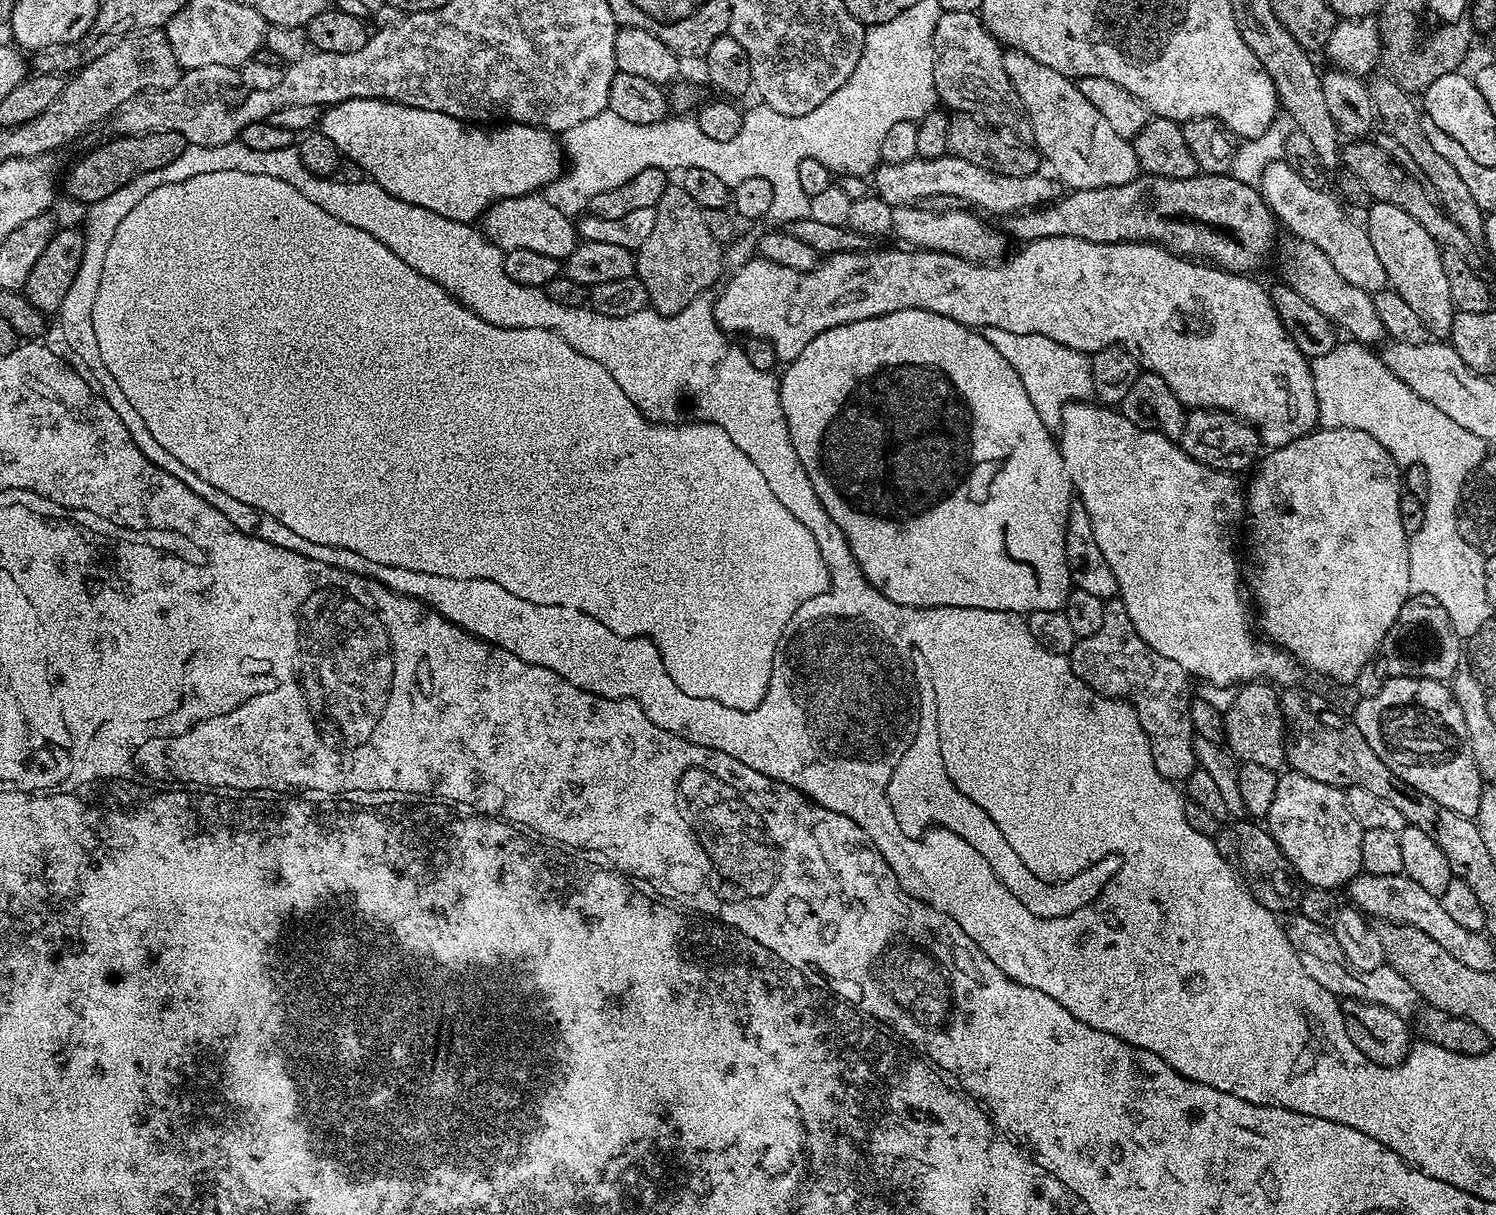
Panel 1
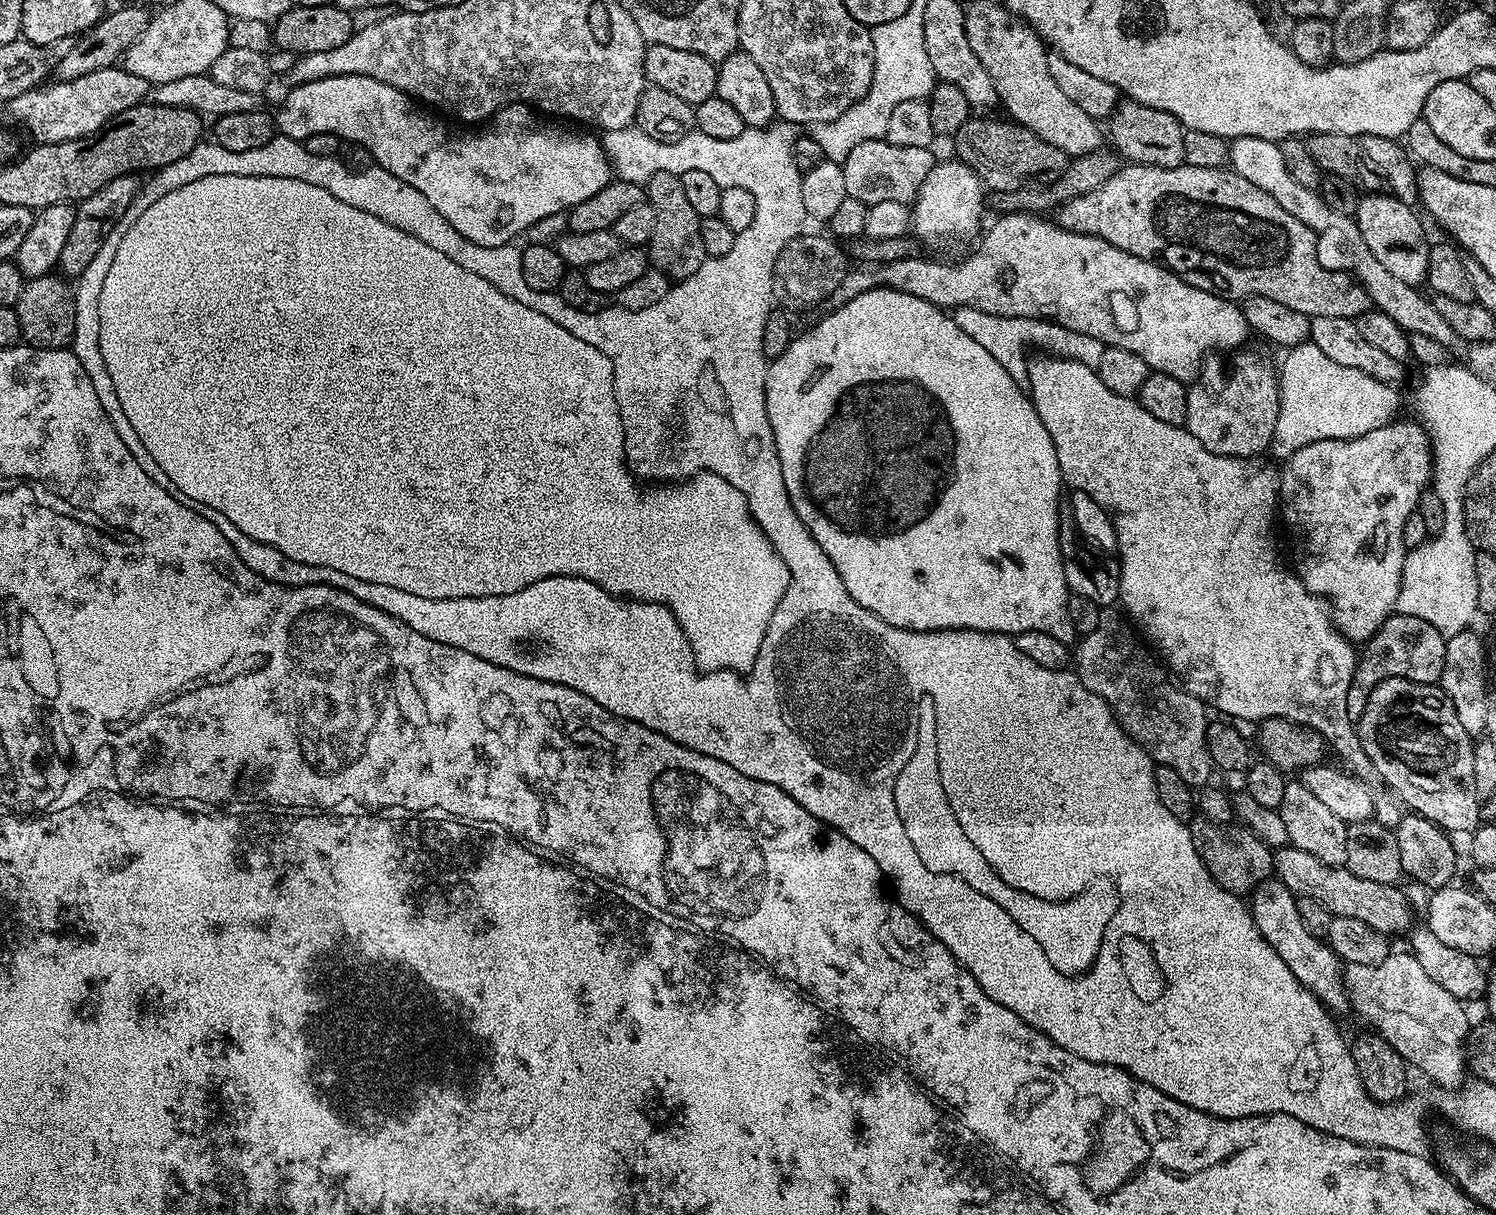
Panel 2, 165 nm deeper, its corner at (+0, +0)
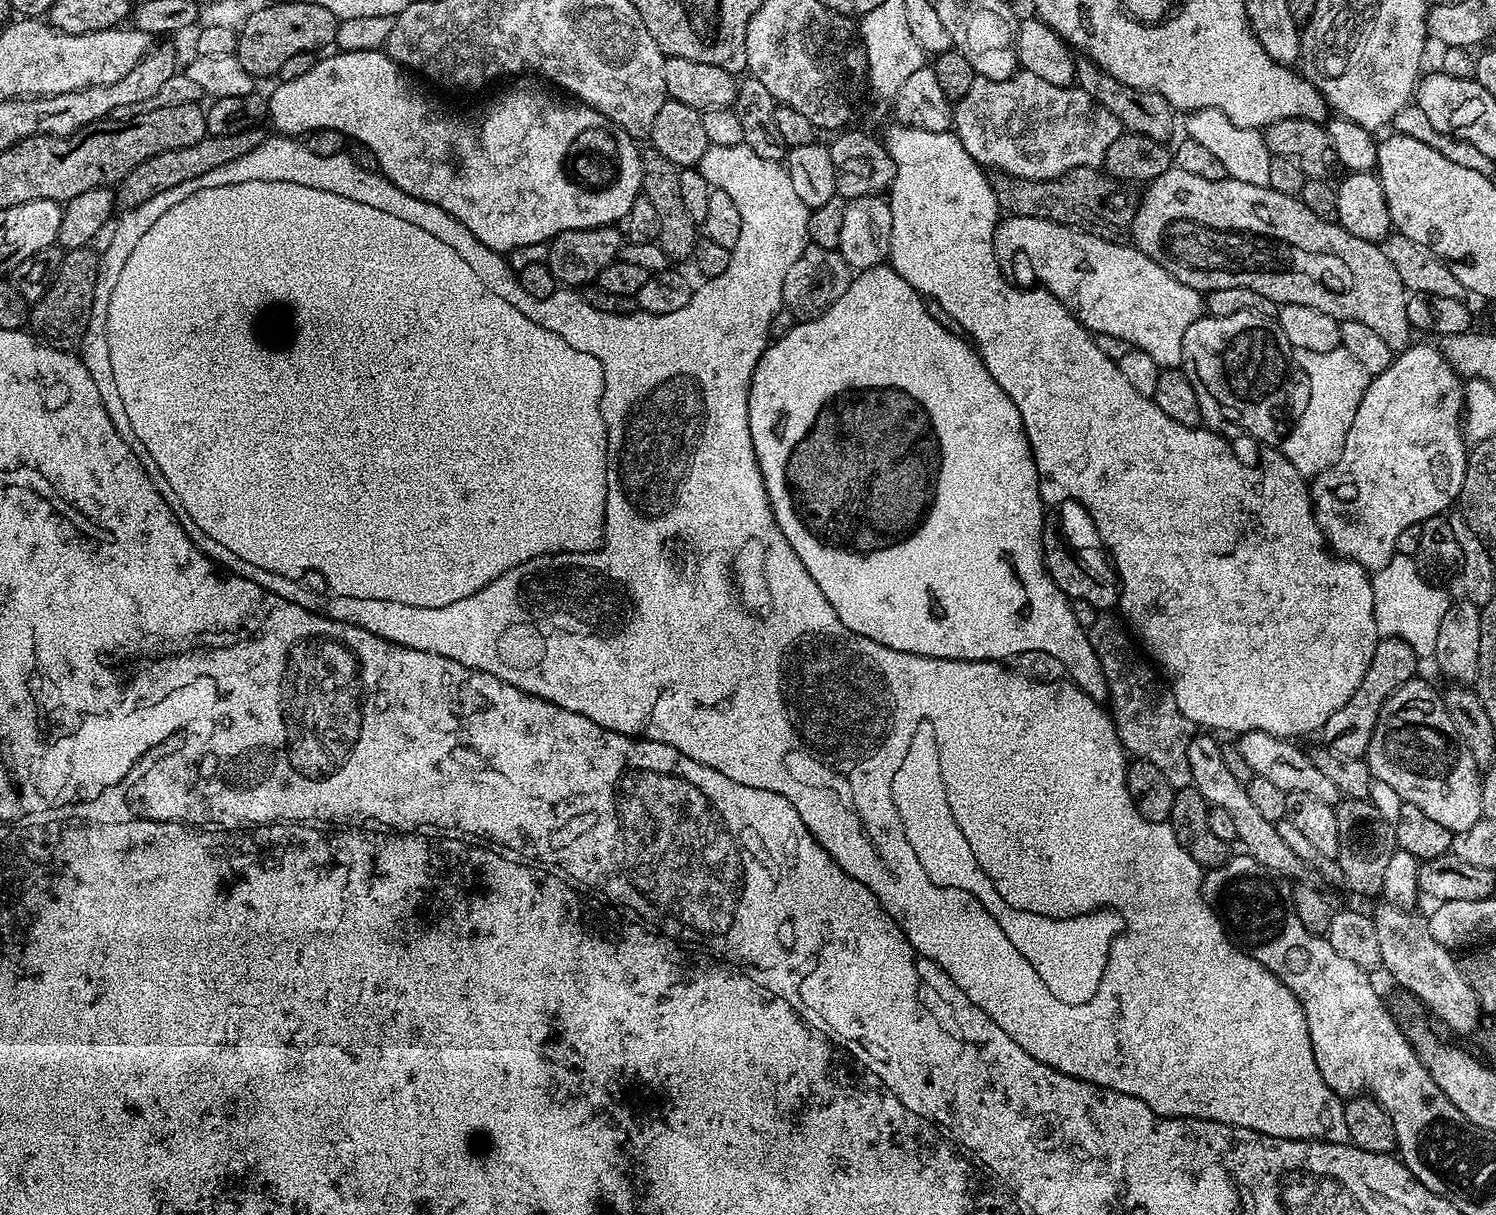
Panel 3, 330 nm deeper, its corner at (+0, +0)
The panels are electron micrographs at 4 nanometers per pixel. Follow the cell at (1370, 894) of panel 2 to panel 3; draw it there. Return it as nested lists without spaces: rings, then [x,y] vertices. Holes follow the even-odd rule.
[[[1196,734],[1187,750],[1187,757],[1190,758],[1191,787],[1202,794],[1202,798],[1211,807],[1221,808],[1230,813],[1230,819],[1234,821],[1236,840],[1241,844],[1243,851],[1252,856],[1266,870],[1270,870],[1276,876],[1289,882],[1300,882],[1305,879],[1306,866],[1290,846],[1286,846],[1285,840],[1278,834],[1276,825],[1266,822],[1262,814],[1250,802],[1248,785],[1238,782],[1230,769],[1226,767],[1224,748],[1215,740],[1217,737],[1212,734]],[[1204,735],[1204,736],[1200,736]],[[1213,736],[1213,737],[1212,737]]]

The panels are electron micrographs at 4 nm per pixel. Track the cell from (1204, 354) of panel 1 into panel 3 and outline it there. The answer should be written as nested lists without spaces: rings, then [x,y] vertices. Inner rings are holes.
[[[1011,214],[1005,215],[997,223],[994,234],[994,254],[998,263],[1008,266],[1015,256],[1025,256],[1042,287],[1054,294],[1058,302],[1067,306],[1089,332],[1105,332],[1114,334],[1114,338],[1126,338],[1129,346],[1150,354],[1150,358],[1154,358],[1154,362],[1158,362],[1161,369],[1179,368],[1184,363],[1182,334],[1186,334],[1188,327],[1199,316],[1205,315],[1205,297],[1190,286],[1178,282],[1178,278],[1162,270],[1158,262],[1139,252],[1135,246],[1125,244],[1115,240],[1103,240],[1101,236],[1090,234],[1082,228],[1071,228],[1058,222],[1046,222],[1042,218]]]

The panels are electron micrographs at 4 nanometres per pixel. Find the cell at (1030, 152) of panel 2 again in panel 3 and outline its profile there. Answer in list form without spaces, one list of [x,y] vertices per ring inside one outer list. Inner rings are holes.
[[[1071,168],[1064,176],[1053,180],[1027,180],[1017,176],[1007,176],[1004,172],[996,172],[991,177],[992,189],[996,195],[996,202],[1005,213],[1026,218],[1042,218],[1046,222],[1058,222],[1071,228],[1082,228],[1084,231],[1101,236],[1103,240],[1119,241],[1120,236],[1129,231],[1132,219],[1136,213],[1137,201],[1132,200],[1129,190],[1119,180],[1095,168]]]

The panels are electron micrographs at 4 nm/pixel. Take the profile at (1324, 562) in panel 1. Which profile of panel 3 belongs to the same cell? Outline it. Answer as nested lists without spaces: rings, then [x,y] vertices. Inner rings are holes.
[[[1413,343],[1393,359],[1389,368],[1369,379],[1358,414],[1354,414],[1354,422],[1350,422],[1342,458],[1310,480],[1312,512],[1335,555],[1362,565],[1369,573],[1376,573],[1397,554],[1398,534],[1402,534],[1406,526],[1421,525],[1431,516],[1447,513],[1447,508],[1459,501],[1469,453],[1462,431],[1464,411],[1462,377],[1448,365],[1439,347]]]

